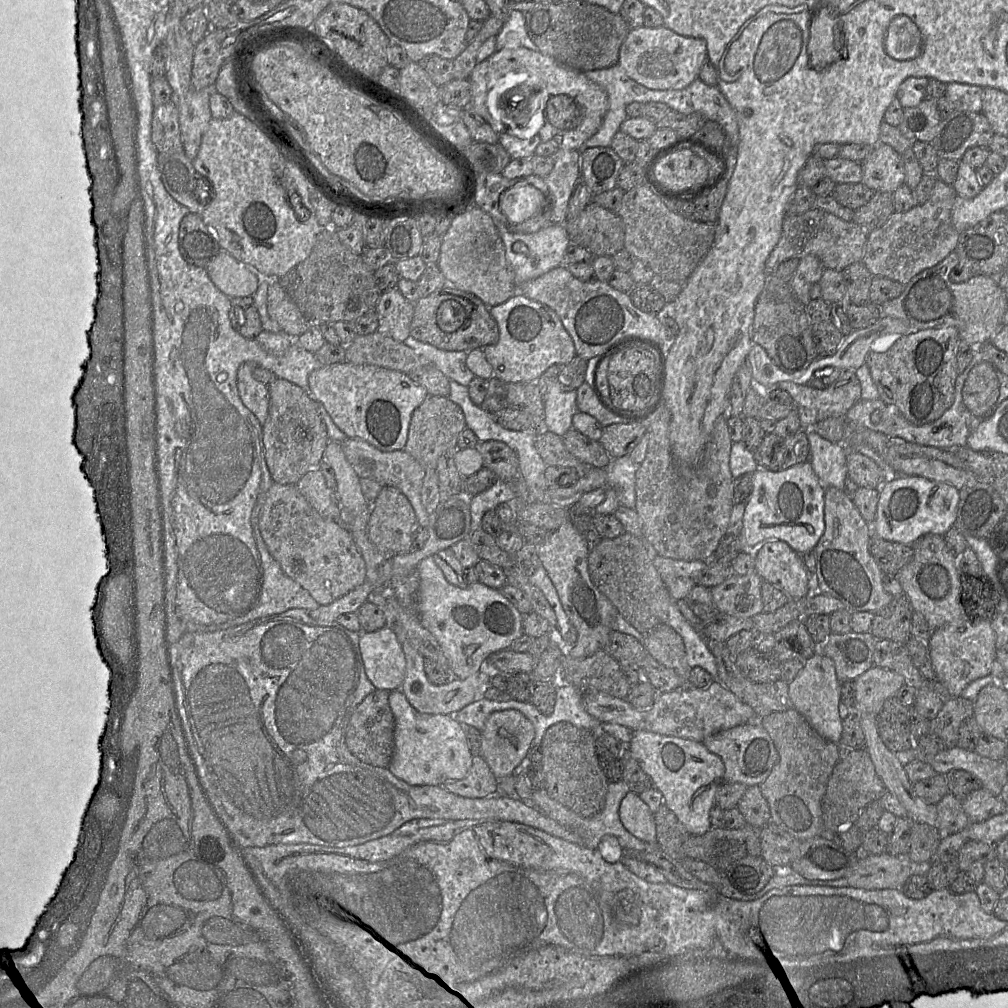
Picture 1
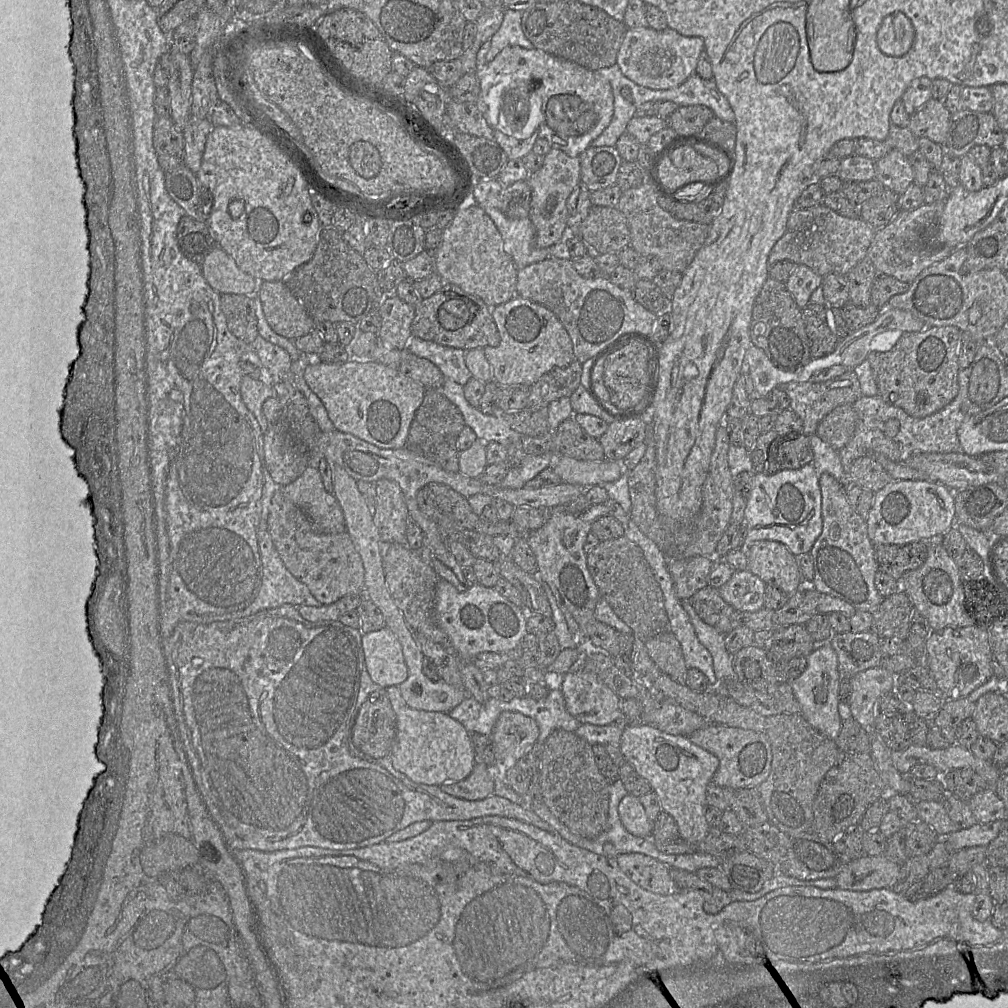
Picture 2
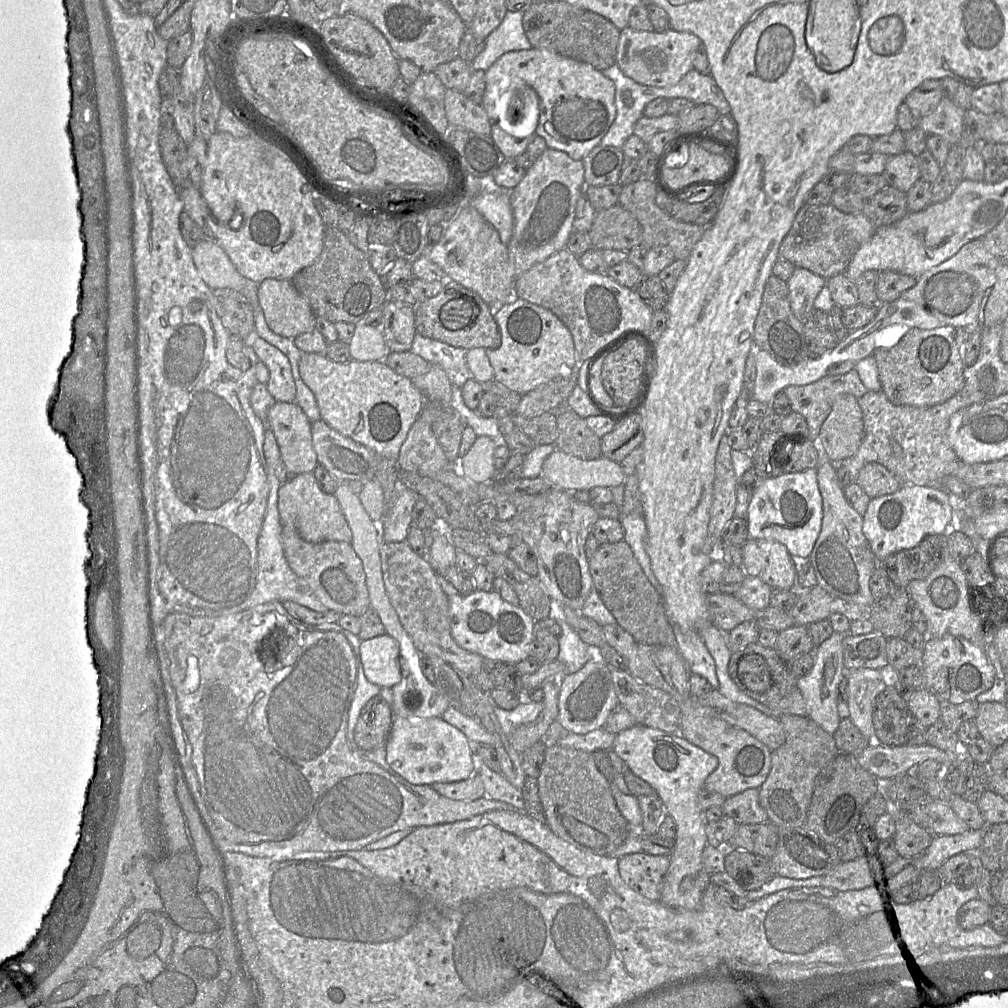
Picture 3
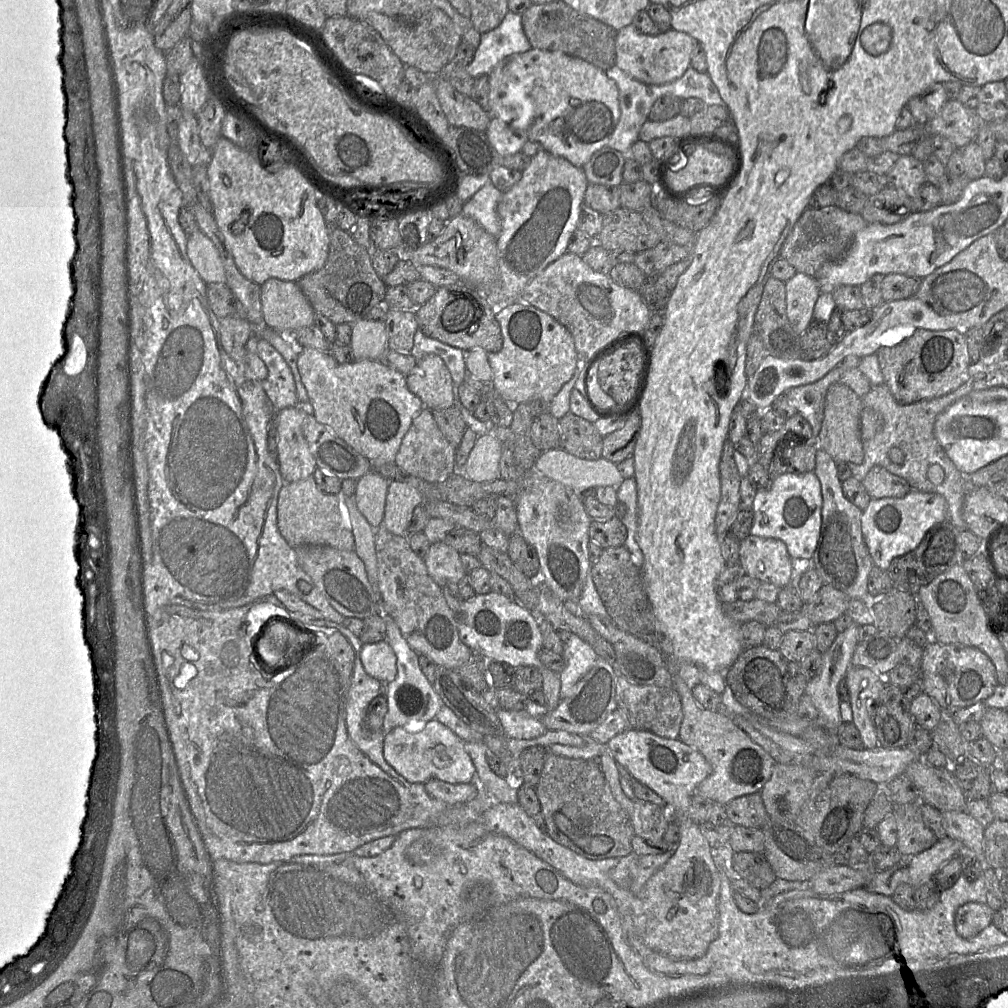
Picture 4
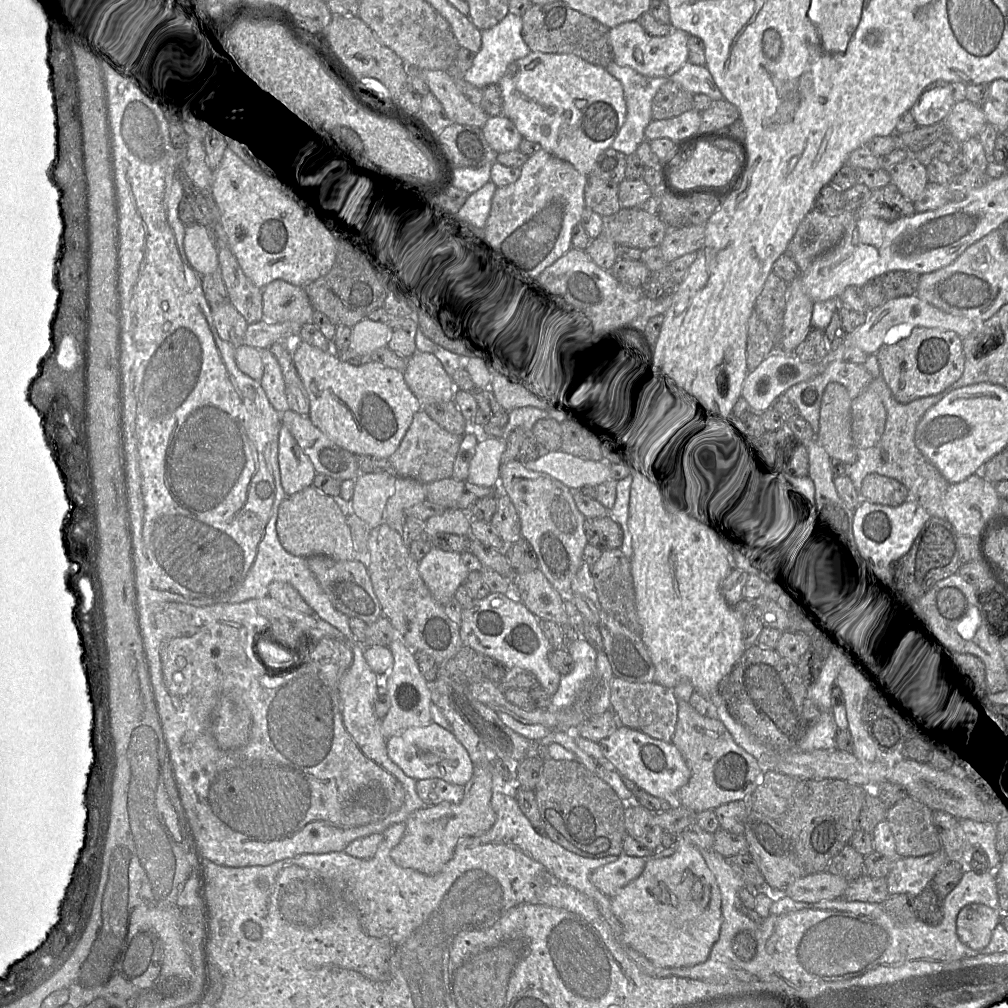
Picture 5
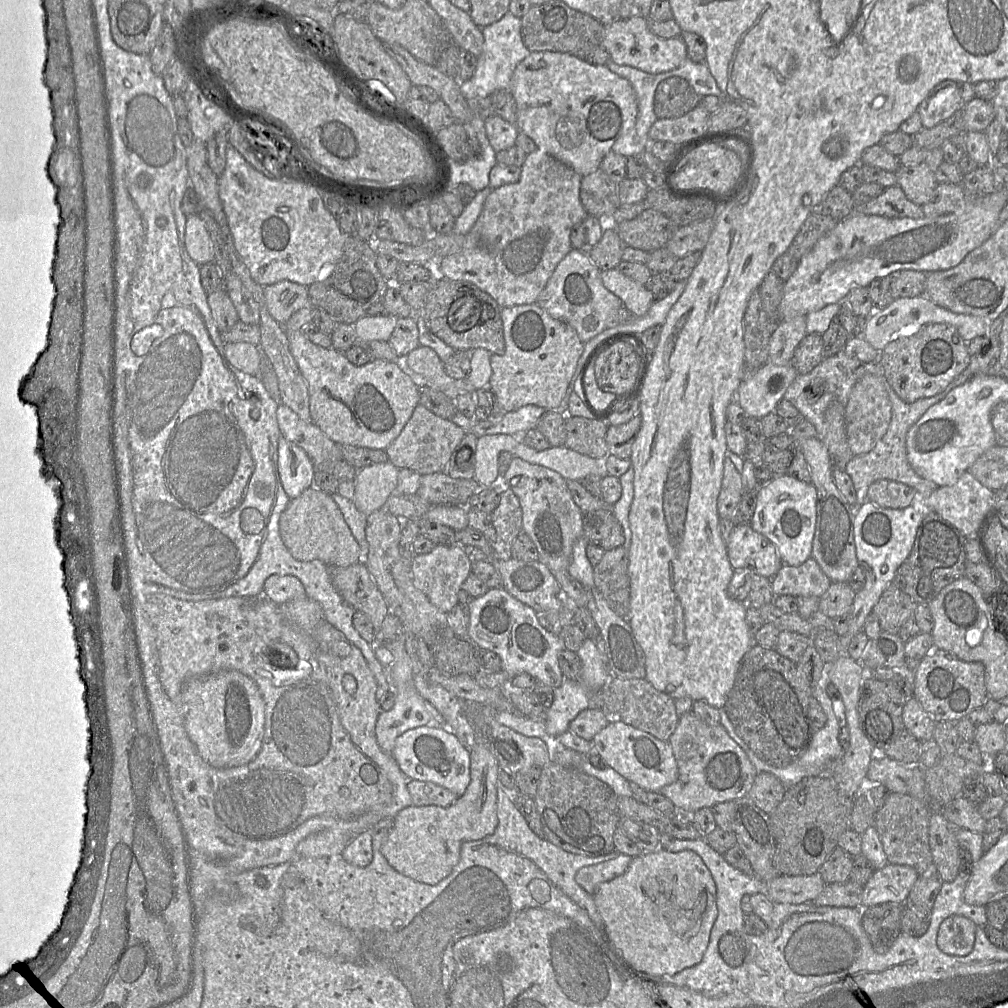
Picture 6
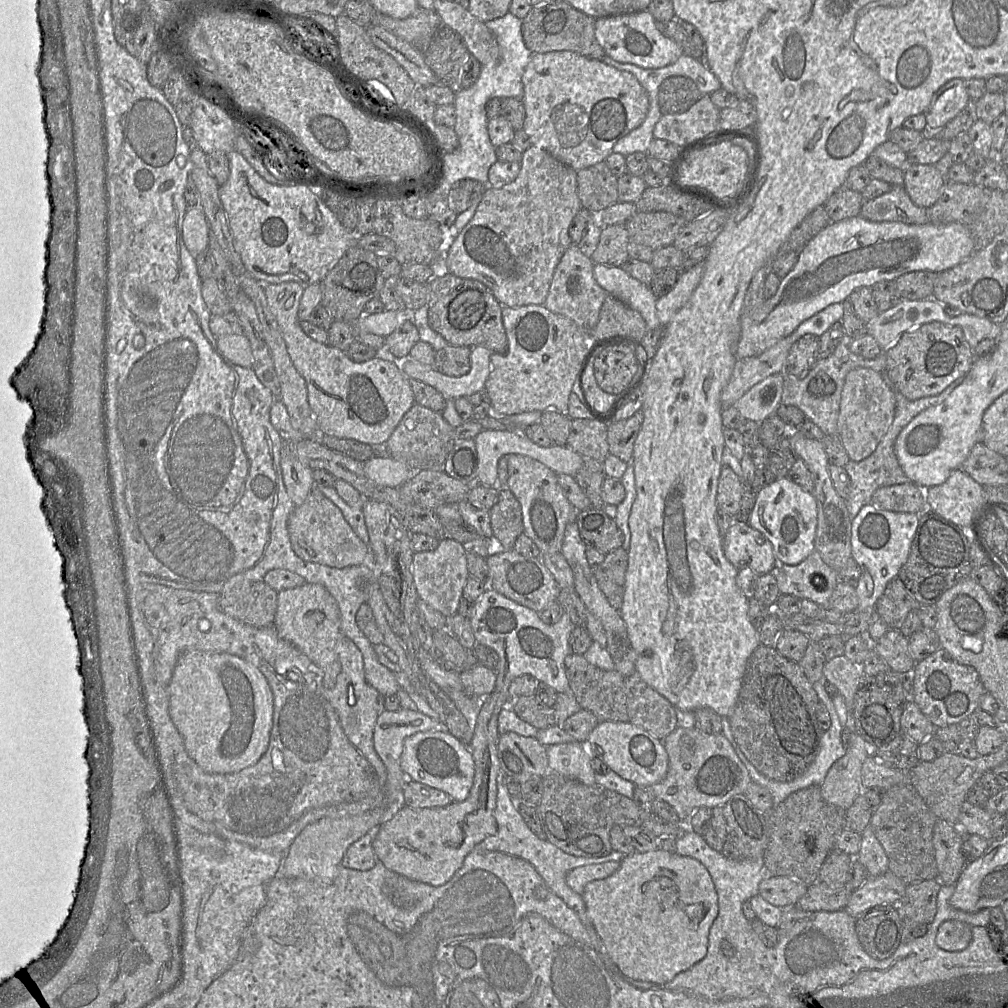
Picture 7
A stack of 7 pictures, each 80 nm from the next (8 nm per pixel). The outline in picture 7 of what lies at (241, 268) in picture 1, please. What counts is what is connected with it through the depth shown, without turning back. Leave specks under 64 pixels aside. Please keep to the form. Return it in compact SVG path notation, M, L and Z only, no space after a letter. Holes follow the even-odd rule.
M201 206L187 209L182 224L182 236L193 257L209 249L209 225Z

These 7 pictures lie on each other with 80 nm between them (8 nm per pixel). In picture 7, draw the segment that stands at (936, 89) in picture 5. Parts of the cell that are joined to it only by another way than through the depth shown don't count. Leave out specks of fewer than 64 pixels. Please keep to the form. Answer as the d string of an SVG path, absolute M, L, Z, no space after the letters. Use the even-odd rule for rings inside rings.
M959 78L950 80L935 92L928 109L923 113L927 122L925 132L942 129L971 102L964 80Z

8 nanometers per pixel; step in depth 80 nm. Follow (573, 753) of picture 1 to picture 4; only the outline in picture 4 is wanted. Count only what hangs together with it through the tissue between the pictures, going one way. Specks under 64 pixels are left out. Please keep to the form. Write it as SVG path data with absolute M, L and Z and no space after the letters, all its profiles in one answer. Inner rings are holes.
M546 751L535 787L546 833L557 843L587 859L621 858L632 852L633 826L613 797L601 768L592 760L572 759Z

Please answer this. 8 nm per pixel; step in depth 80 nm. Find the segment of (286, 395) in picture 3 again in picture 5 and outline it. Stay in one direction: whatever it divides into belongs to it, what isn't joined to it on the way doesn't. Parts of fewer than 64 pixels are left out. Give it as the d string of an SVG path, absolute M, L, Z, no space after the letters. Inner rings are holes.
M269 348L258 350L264 369L260 384L273 408L279 414L282 414L289 409L289 406L285 395L285 383L281 368Z

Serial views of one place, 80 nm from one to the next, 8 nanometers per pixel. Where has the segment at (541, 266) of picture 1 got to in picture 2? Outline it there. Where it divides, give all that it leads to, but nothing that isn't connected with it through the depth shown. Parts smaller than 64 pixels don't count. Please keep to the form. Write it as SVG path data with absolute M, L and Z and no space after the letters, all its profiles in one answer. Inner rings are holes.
M482 208L499 230L503 239L504 250L512 257L518 270L530 264L563 254L564 241L547 248L536 246L535 230L529 217L508 218L496 208Z

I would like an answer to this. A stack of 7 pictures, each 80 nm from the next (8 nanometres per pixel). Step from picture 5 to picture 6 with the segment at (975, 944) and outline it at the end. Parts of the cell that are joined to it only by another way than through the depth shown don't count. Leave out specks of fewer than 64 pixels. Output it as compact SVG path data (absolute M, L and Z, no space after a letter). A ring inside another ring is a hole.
M952 915L940 924L937 945L946 954L966 955L973 948L976 929L970 919Z

